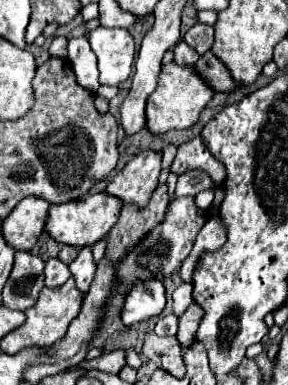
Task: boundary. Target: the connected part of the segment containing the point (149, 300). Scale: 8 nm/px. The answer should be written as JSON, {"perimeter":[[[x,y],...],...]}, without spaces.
{"perimeter":[[[153,279],[153,281],[137,283],[125,299],[121,321],[125,325],[137,325],[145,319],[157,317],[163,313],[165,303],[167,303],[167,297],[165,297],[165,287],[161,281]]]}

